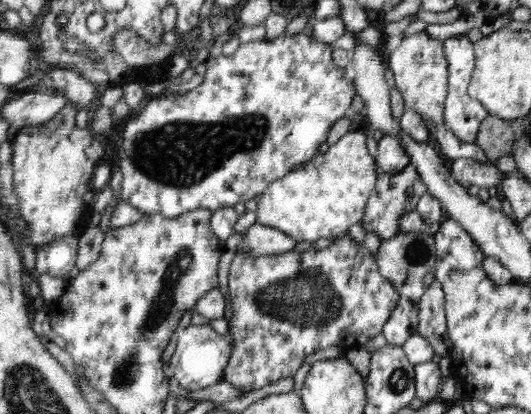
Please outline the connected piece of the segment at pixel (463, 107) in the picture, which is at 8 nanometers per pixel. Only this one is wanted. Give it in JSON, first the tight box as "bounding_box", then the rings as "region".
{"bounding_box":[443,35,489,142],"region":[[[468,35],[453,37],[443,42],[444,55],[448,62],[448,92],[444,101],[444,121],[453,135],[463,142],[476,142],[480,124],[489,113],[479,101],[468,94],[469,83],[475,69],[474,43]]]}

